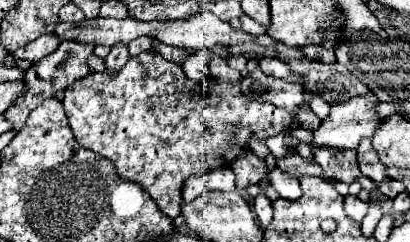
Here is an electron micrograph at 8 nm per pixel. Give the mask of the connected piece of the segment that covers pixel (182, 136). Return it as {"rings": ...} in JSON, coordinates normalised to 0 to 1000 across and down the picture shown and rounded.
{"rings":[[[371,211],[317,236],[283,310],[249,293],[190,326],[156,376],[151,426],[180,574],[205,616],[268,657],[283,682],[288,723],[337,756],[376,822],[385,864],[415,905],[439,888],[449,740],[478,715],[522,707],[541,682],[561,682],[576,640],[600,624],[620,574],[644,591],[654,566],[698,550],[717,508],[717,483],[702,459],[659,426],[605,409],[585,376],[585,335],[527,335],[522,318],[507,318],[502,335],[478,343],[449,310],[434,260],[410,252]]]}

